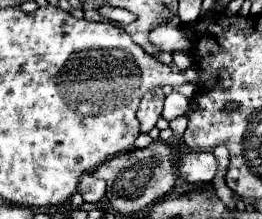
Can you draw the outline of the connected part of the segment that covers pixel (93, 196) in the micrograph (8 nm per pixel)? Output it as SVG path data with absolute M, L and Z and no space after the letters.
M92 173L84 175L84 179L80 181L80 193L86 203L98 203L104 197L104 191L106 183L102 179L96 179Z

